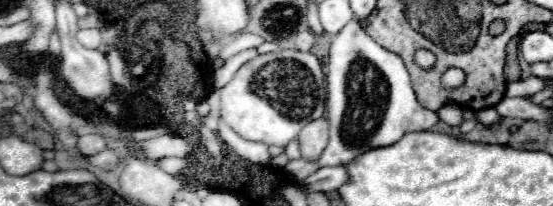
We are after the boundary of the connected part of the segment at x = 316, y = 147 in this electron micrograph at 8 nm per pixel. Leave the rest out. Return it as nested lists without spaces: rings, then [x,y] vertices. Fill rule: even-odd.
[[[325,117],[307,123],[299,133],[299,145],[301,145],[303,159],[315,161],[327,147],[327,141],[329,141],[329,123]]]

